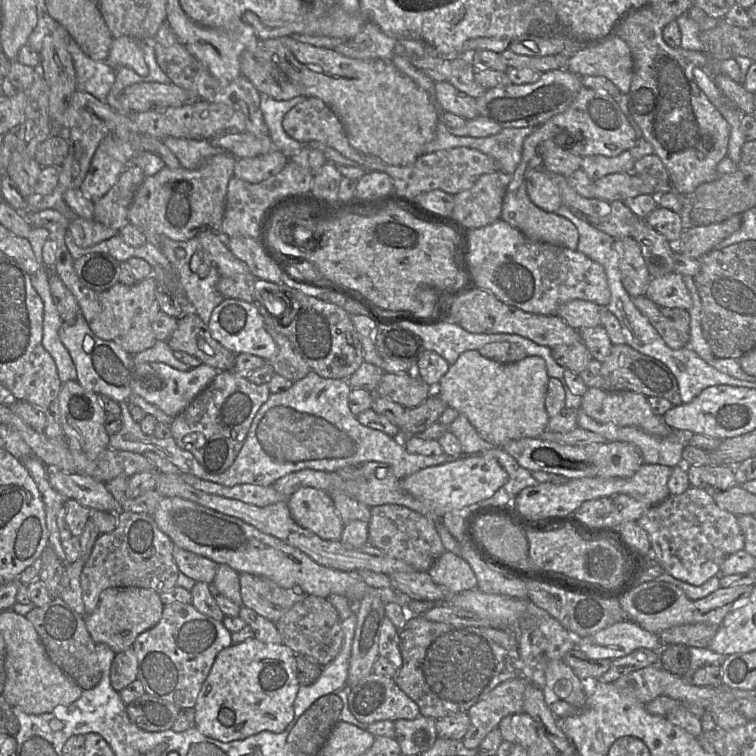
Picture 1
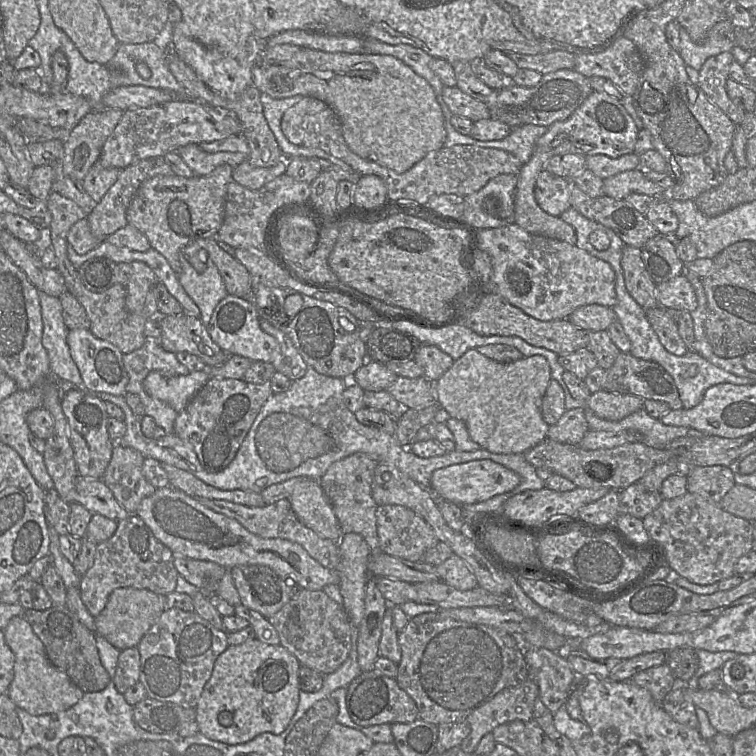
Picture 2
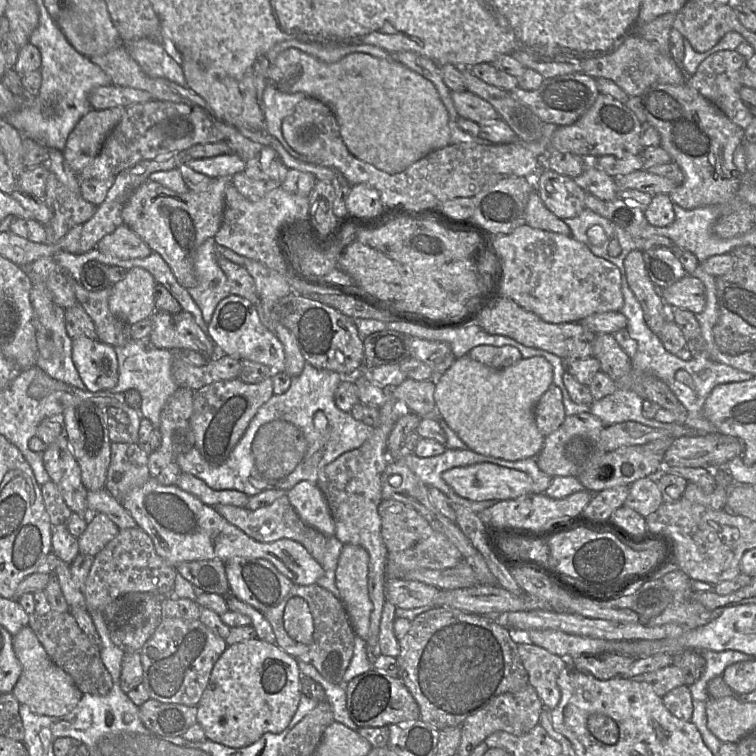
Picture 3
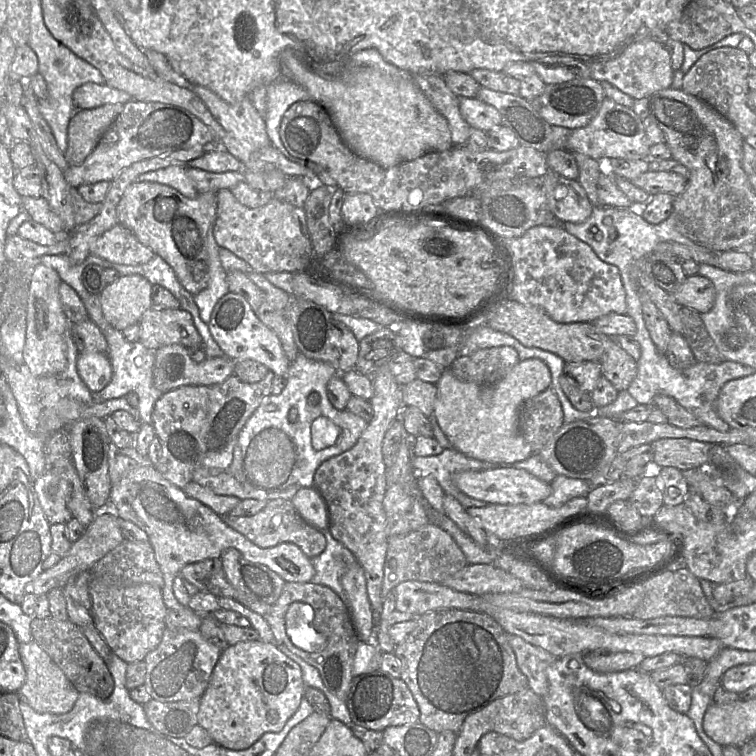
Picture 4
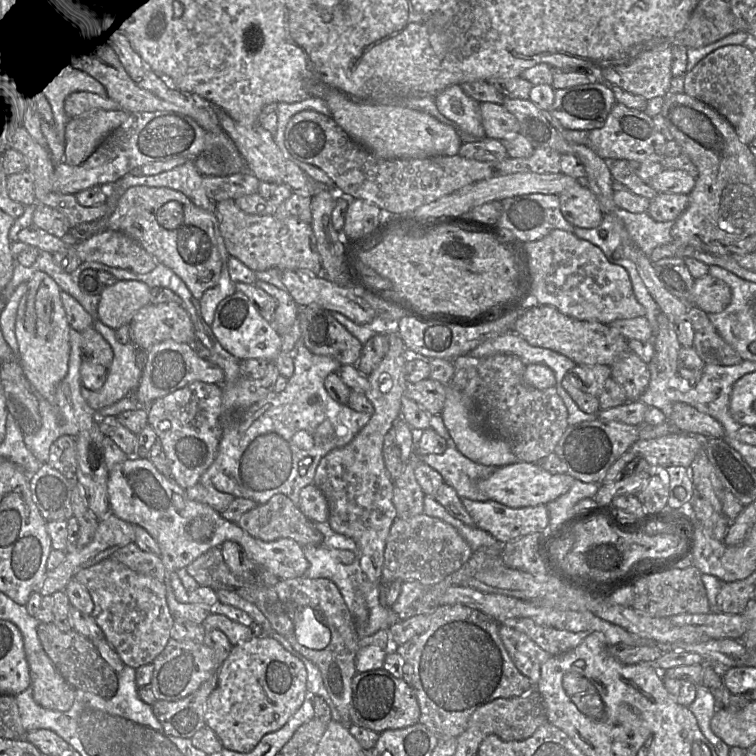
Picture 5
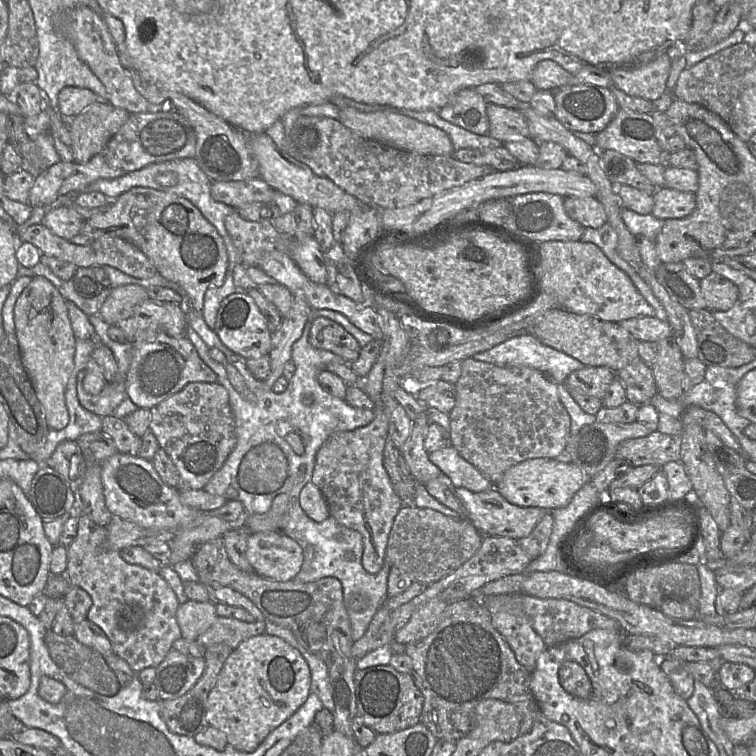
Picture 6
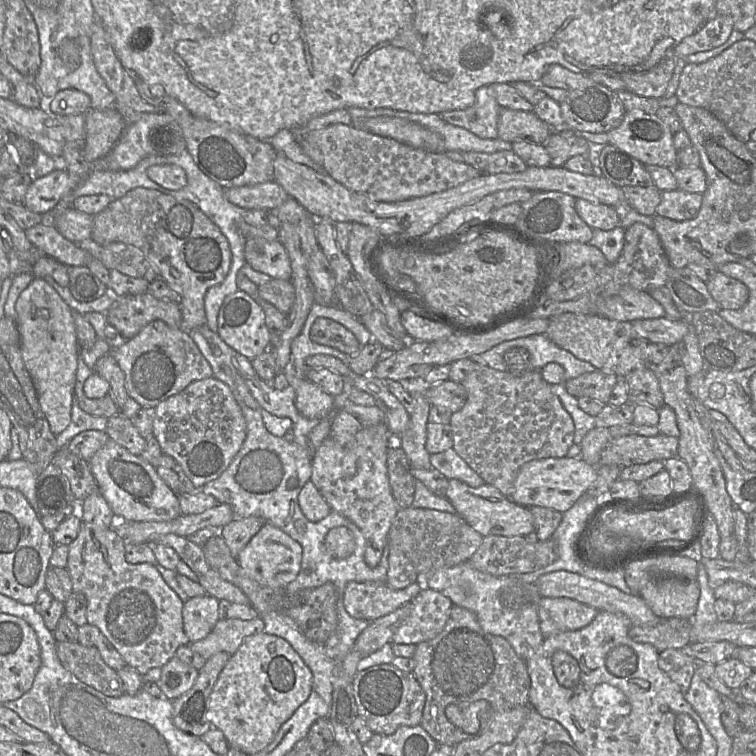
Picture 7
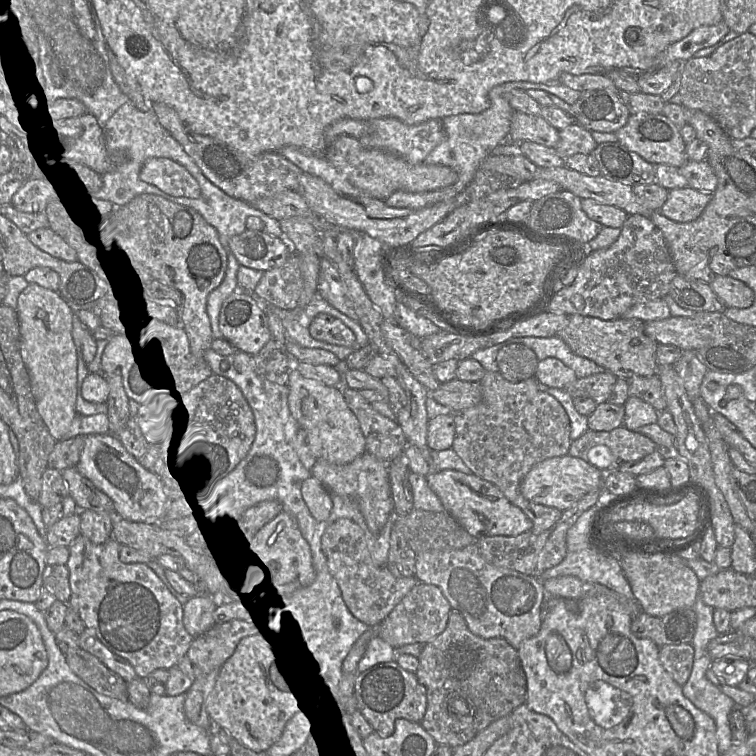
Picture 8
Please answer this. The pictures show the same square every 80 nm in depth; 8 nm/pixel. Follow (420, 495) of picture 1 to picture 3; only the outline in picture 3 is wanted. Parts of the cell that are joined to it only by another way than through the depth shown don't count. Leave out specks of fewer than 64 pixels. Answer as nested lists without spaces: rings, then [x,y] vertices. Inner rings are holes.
[[[489,462],[454,467],[442,474],[443,480],[461,497],[472,501],[508,500],[533,492],[532,479],[523,471]]]

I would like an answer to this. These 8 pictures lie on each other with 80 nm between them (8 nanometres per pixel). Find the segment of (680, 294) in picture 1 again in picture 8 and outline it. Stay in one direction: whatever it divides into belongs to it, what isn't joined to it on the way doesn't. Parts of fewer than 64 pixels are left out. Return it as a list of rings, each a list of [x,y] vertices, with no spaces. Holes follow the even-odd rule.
[[[717,275],[710,286],[727,308],[749,308],[754,302],[754,291],[743,281],[728,275]]]

